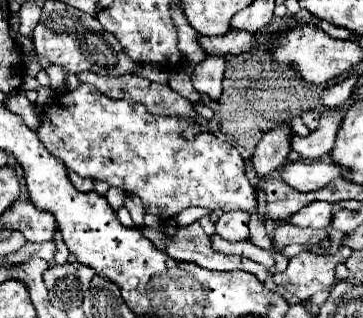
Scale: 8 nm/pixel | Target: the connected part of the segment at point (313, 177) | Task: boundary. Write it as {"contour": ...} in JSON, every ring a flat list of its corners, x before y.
{"contour":[[289,161,281,171,281,179,293,189,303,193,321,189,323,185,331,183,337,177,343,177,343,169,339,169,339,165,335,163,325,163,325,161,313,161,313,163]]}

